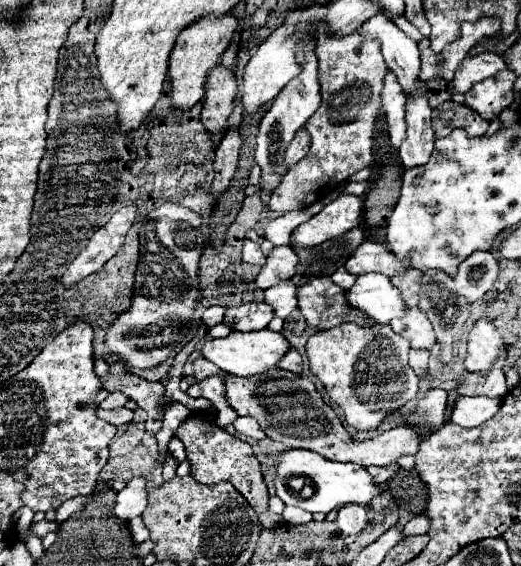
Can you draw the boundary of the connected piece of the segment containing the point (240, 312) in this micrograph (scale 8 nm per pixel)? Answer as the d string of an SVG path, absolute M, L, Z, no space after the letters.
M244 303L226 309L224 323L234 331L260 331L266 329L274 311L268 303Z

